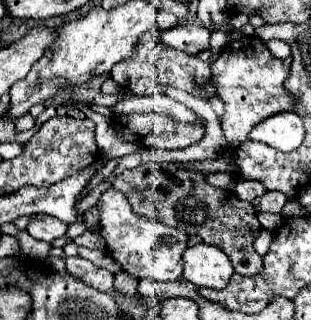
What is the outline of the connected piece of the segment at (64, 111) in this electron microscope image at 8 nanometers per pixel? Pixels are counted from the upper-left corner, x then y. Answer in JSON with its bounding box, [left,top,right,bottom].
[35,106,68,125]

